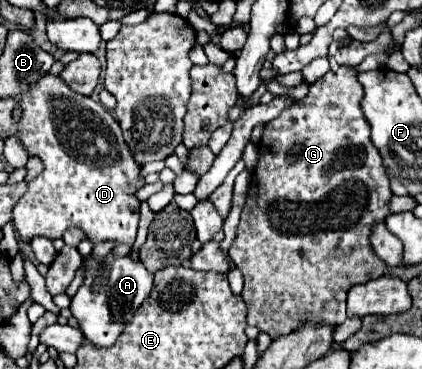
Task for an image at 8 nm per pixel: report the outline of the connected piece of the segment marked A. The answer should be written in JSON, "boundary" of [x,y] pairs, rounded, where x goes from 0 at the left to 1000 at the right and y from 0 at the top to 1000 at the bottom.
{"boundary":[[[254,686],[244,702],[220,702],[216,691],[201,696],[197,729],[197,767],[168,810],[164,837],[211,924],[220,924],[230,940],[268,935],[296,892],[296,875],[353,805],[363,783],[363,745],[334,718],[334,707],[320,707],[306,691],[273,696],[268,686]]]}

